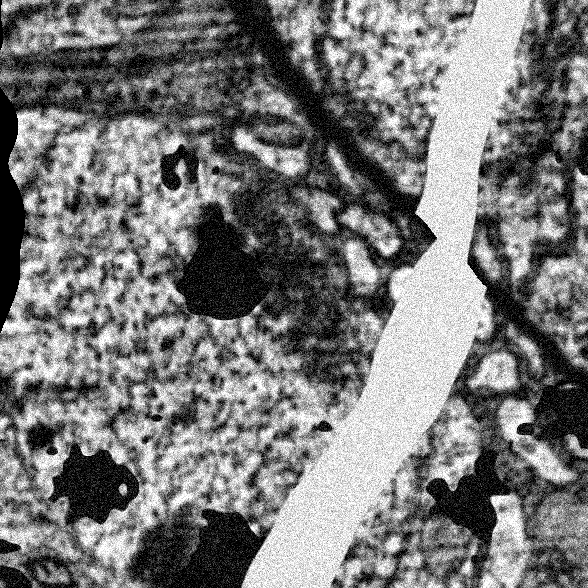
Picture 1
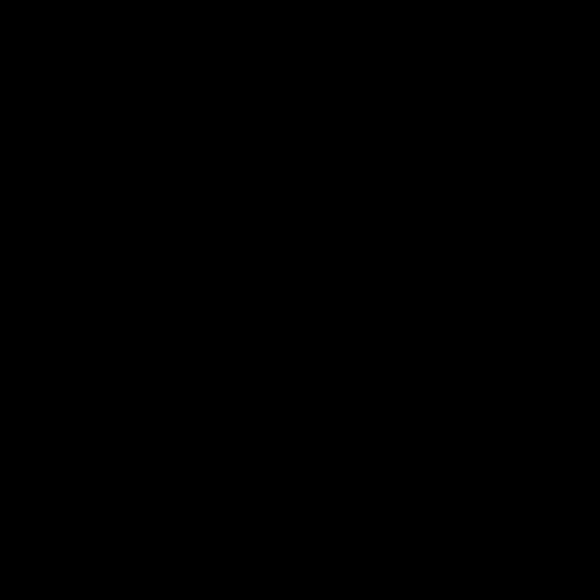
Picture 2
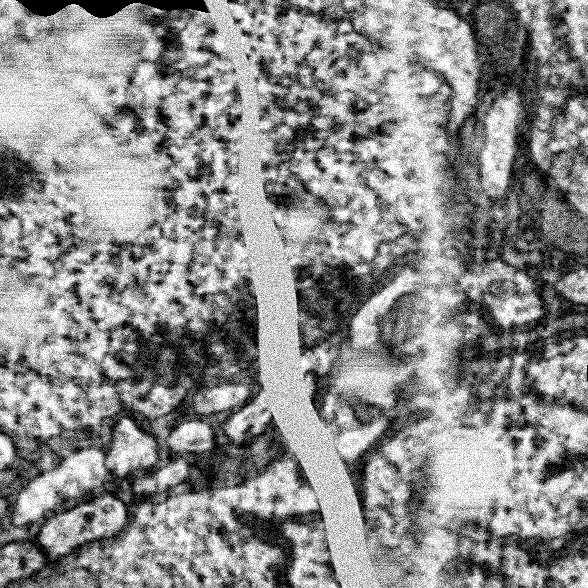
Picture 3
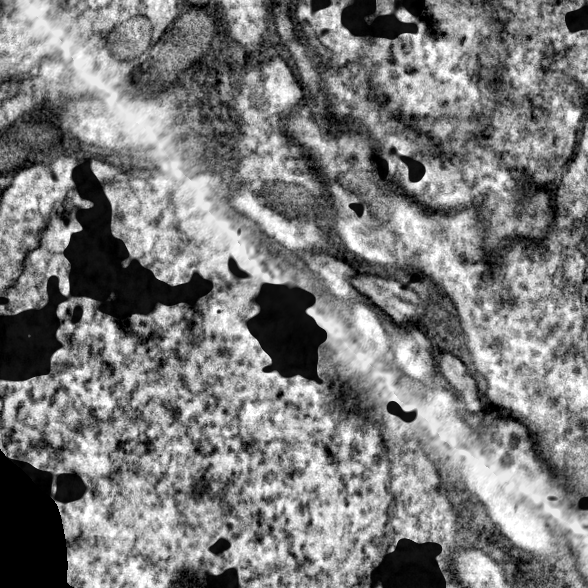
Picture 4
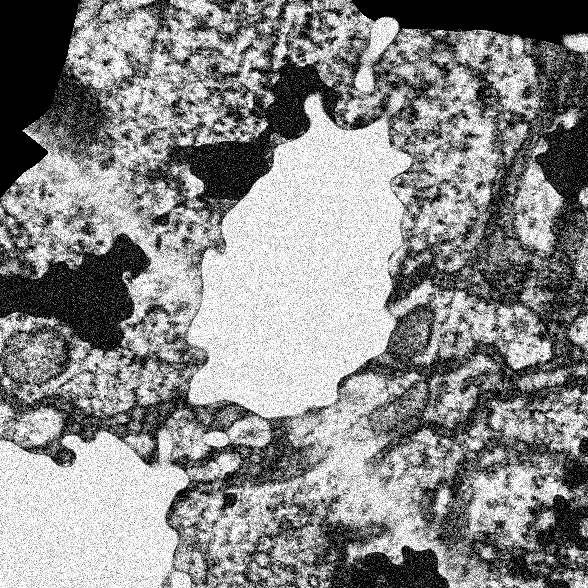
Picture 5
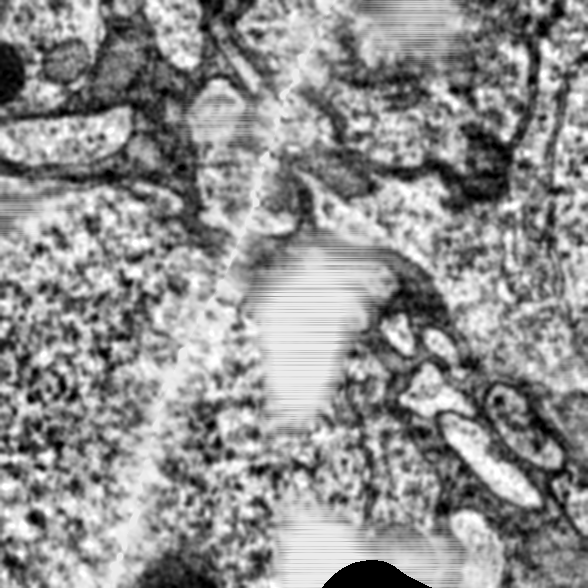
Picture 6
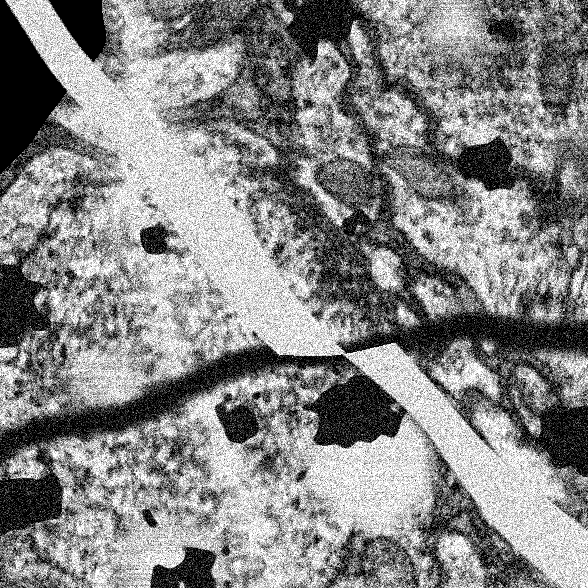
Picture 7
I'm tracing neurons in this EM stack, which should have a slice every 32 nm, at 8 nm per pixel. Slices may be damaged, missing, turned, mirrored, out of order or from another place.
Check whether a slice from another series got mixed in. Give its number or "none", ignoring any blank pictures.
none

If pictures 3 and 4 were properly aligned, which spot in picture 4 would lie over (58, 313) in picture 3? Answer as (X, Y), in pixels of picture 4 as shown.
(325, 517)

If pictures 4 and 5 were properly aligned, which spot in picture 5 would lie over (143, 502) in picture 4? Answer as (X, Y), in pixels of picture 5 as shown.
(183, 95)

